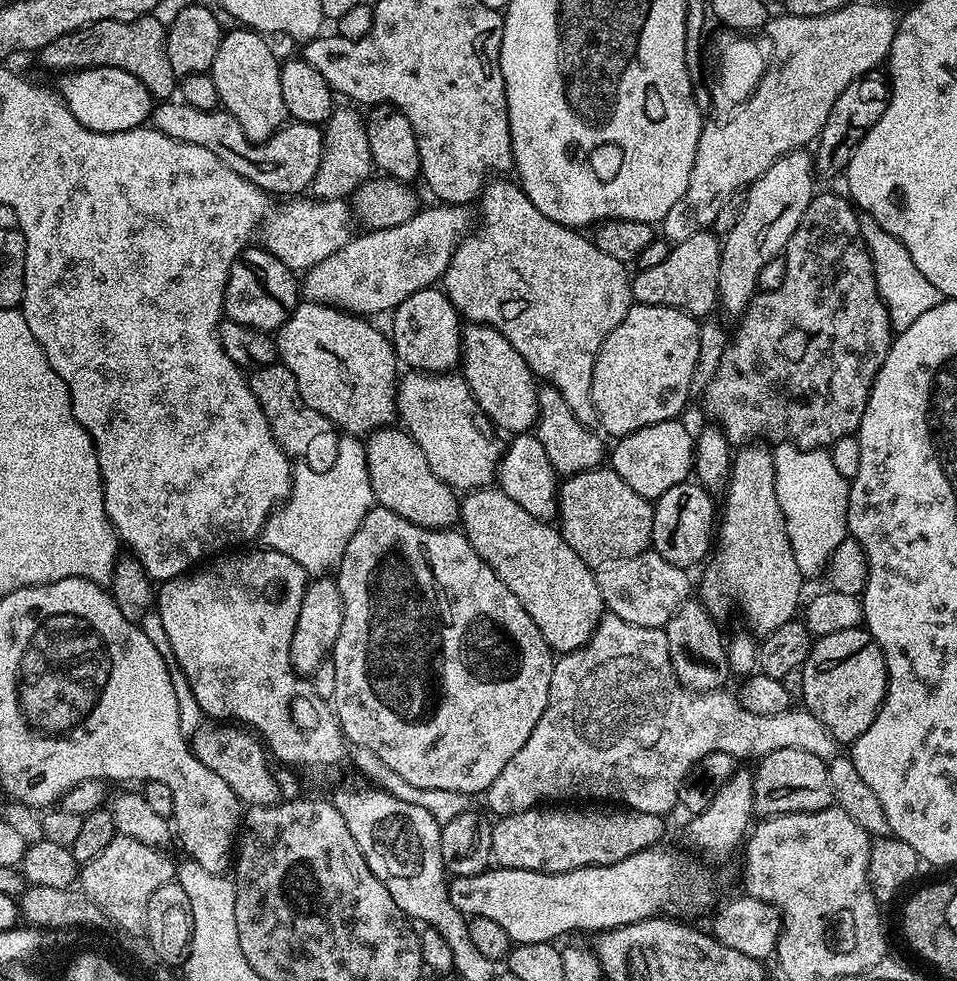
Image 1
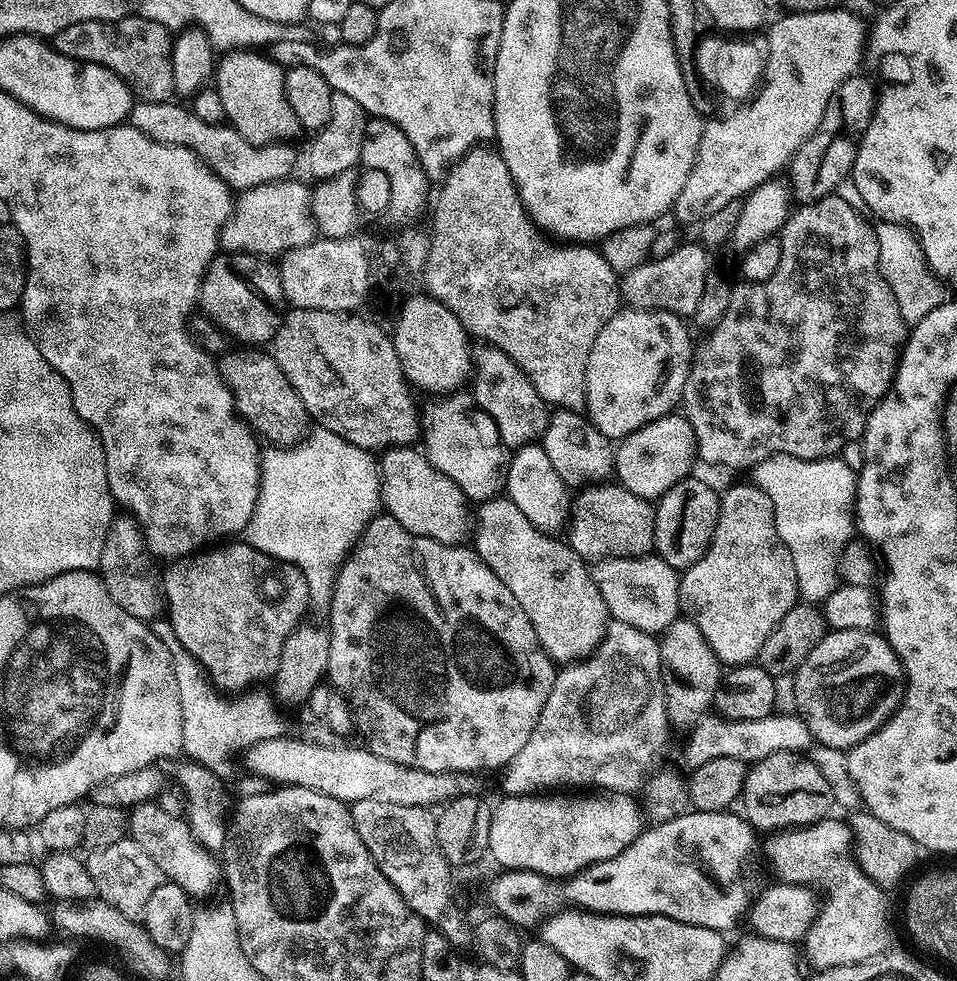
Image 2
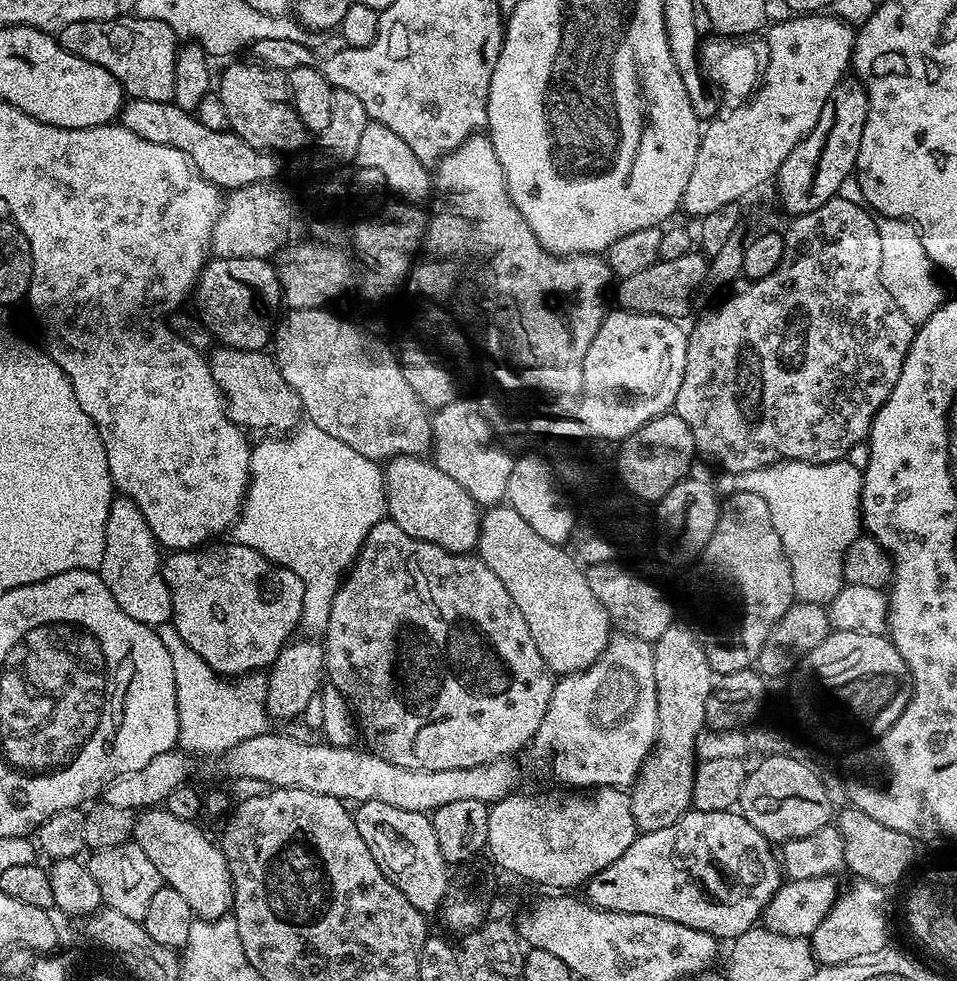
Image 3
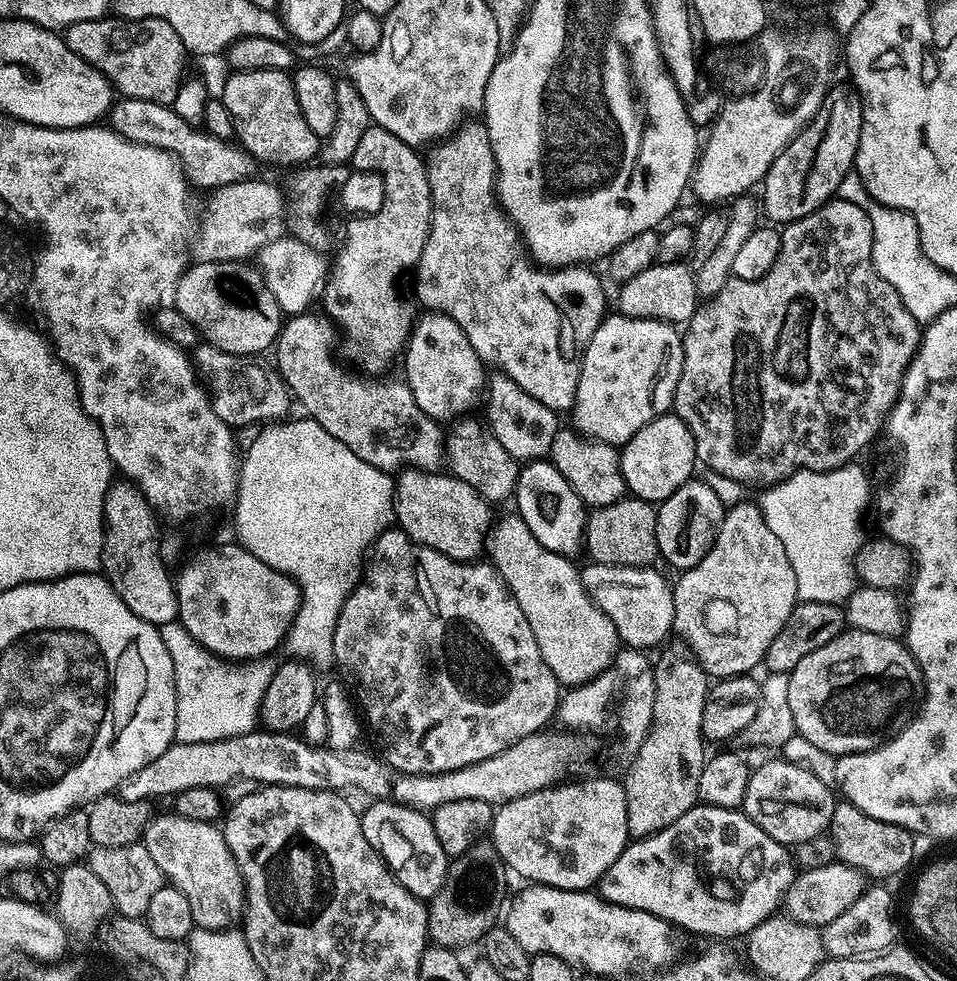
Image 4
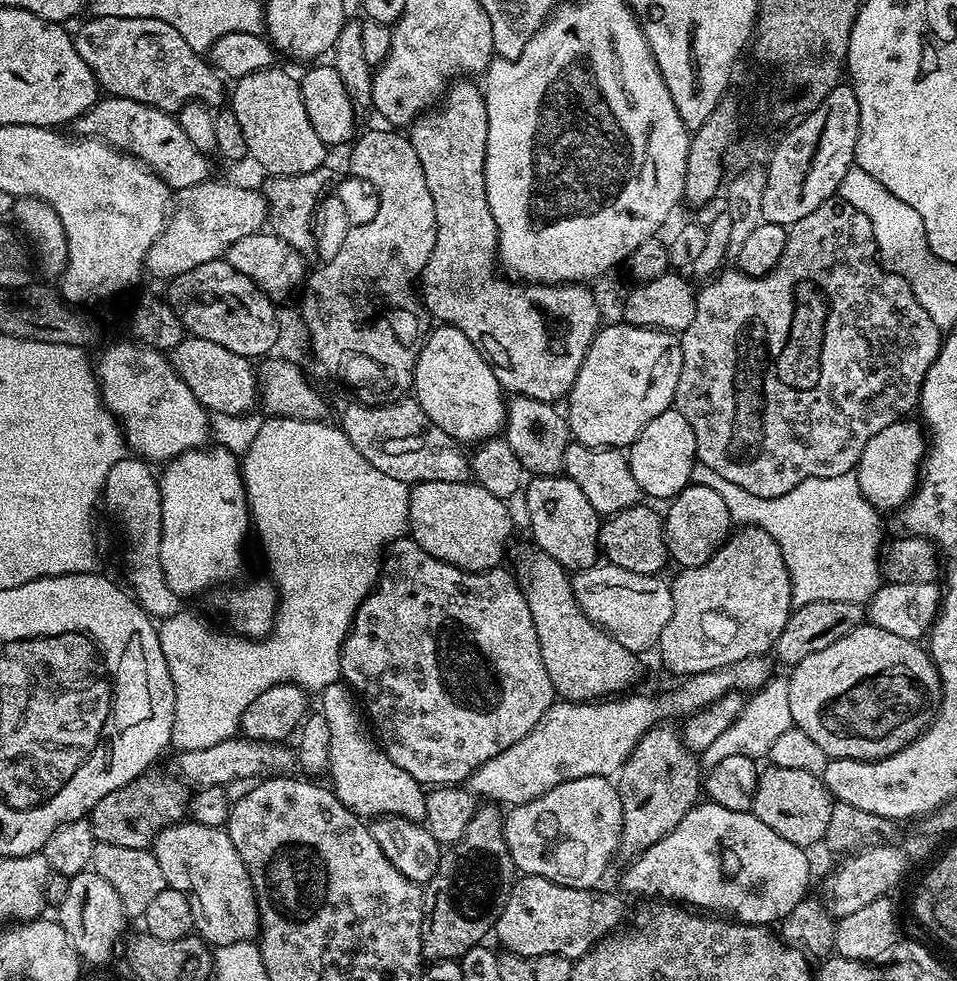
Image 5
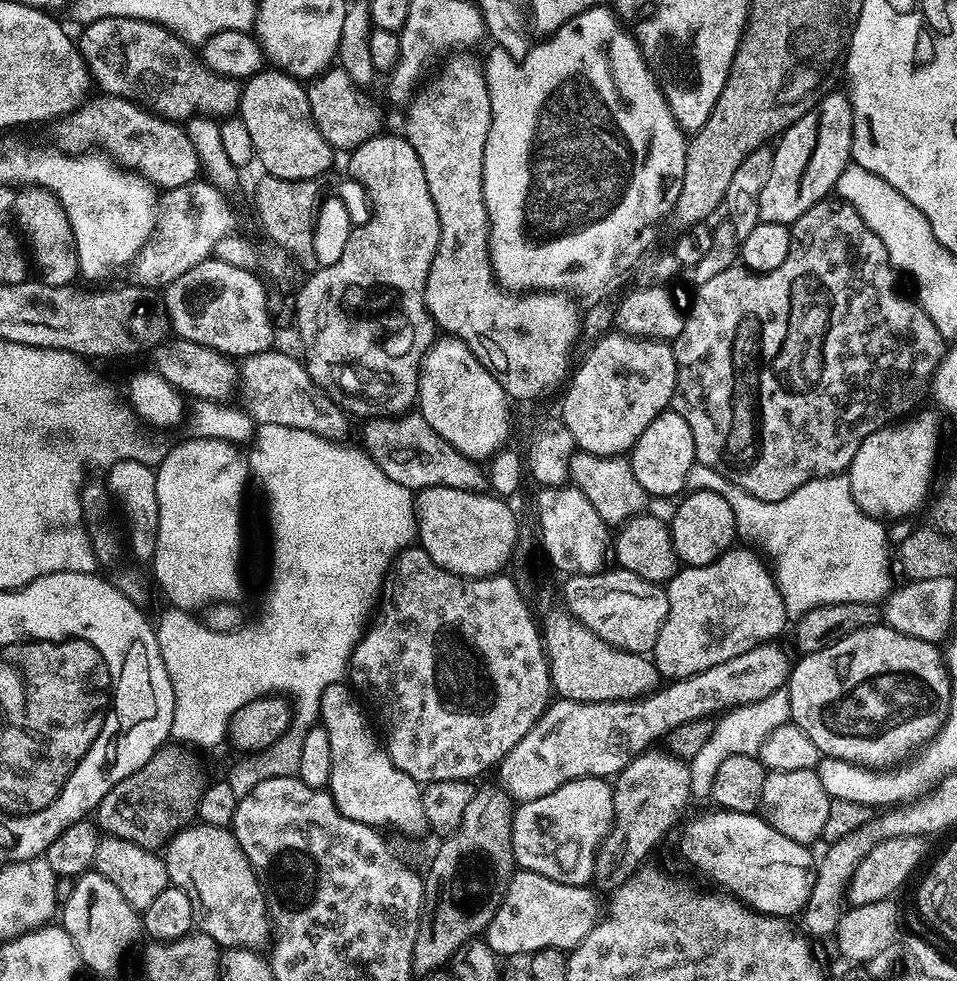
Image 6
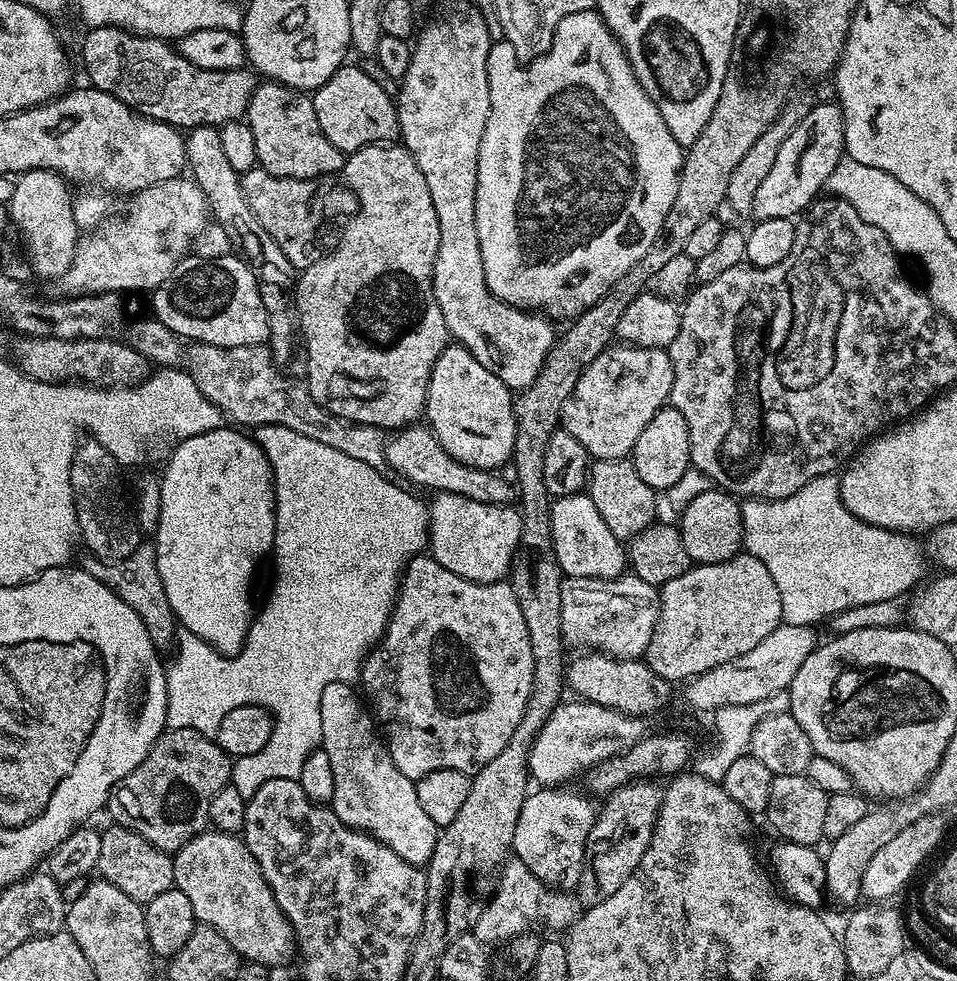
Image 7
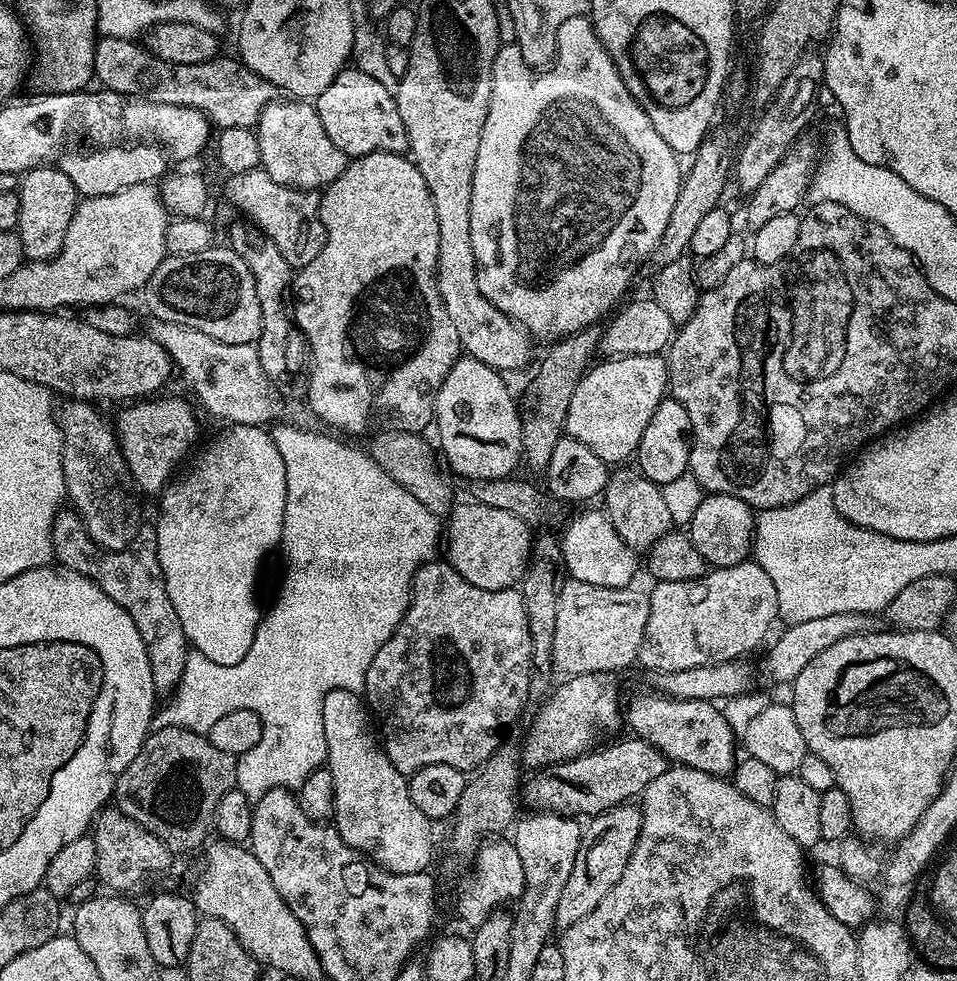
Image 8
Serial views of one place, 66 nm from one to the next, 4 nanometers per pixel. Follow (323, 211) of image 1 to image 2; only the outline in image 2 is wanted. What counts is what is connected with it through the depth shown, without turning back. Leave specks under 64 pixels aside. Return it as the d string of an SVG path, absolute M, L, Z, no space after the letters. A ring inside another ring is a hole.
M289 178L243 189L232 219L224 227L222 244L228 252L249 252L255 256L279 258L288 252L307 248L317 236L316 219L312 216L312 188L305 181Z

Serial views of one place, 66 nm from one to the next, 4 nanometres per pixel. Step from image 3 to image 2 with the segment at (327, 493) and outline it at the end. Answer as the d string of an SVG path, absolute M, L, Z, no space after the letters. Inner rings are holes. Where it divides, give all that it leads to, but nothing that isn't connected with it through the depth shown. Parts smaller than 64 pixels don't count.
M319 426L313 427L311 431L309 431L308 435L293 448L273 447L268 451L265 451L262 456L260 494L258 496L258 502L254 508L254 514L243 530L243 539L250 546L254 546L258 550L262 550L262 554L272 557L273 560L281 560L287 564L294 565L298 570L302 570L302 574L306 578L306 586L308 587L309 597L311 597L315 603L317 600L321 606L327 605L332 599L332 592L336 589L336 575L340 573L340 568L344 564L344 559L348 557L348 553L352 551L356 541L359 540L360 535L364 533L364 528L381 511L380 469L378 467L377 457L373 455L369 449L354 446L346 438L342 438L338 434L334 434L330 430L326 430L325 428L321 428Z

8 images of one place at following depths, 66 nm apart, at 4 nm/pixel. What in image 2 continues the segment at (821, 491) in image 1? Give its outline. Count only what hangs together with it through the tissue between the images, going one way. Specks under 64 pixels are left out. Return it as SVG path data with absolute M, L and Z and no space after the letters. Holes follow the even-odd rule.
M774 454L754 469L755 483L772 499L778 534L794 558L796 590L801 601L819 605L838 586L838 569L842 550L854 539L857 473L846 466L843 458L803 460L790 454Z

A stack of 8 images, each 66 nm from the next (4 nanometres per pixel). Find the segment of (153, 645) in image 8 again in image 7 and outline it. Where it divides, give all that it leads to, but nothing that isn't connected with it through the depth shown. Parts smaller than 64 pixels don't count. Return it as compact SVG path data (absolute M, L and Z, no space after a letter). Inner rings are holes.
M140 543L134 554L130 554L130 558L113 564L99 560L91 554L85 557L82 561L84 571L101 580L106 586L110 586L110 590L114 590L114 594L118 594L118 598L122 598L122 602L126 602L126 606L130 606L130 610L134 610L138 618L142 618L142 626L146 626L146 634L150 634L157 649L164 650L168 643L169 647L177 639L178 621L174 610L170 610L170 602L166 598L166 586L162 586L162 578L158 574L156 549L151 543Z

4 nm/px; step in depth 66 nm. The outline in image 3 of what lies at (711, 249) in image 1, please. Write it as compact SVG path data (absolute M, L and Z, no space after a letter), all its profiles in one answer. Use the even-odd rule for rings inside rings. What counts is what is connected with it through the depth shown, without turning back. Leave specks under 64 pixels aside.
M699 251L687 252L685 256L659 259L656 263L646 266L638 274L630 274L630 278L620 280L616 296L620 299L621 309L650 314L651 316L666 316L669 320L679 321L692 308L692 295L696 292L696 283L705 275L706 260Z

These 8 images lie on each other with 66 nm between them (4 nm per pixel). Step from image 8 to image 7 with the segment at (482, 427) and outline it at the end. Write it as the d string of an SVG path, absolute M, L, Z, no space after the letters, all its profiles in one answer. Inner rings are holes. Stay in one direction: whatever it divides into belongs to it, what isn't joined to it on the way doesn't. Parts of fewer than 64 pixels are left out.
M449 346L434 364L430 376L426 420L440 445L454 458L458 458L458 462L475 468L500 470L511 461L516 441L513 403L514 396L509 388L494 374L490 374L490 370L486 370L486 366L482 366L482 362L478 362L478 358L474 358L468 348Z

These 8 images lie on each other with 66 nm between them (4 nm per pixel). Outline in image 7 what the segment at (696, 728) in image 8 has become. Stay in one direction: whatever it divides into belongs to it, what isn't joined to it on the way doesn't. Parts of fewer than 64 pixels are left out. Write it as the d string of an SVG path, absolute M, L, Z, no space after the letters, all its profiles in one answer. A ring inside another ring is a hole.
M585 651L576 654L566 664L566 684L569 689L577 692L579 699L584 702L591 701L592 680L600 680L599 703L607 708L613 708L615 712L625 712L627 716L639 716L649 718L659 708L668 704L668 684L661 673L650 670L643 659L639 660L616 660L613 656L605 656L603 652Z

